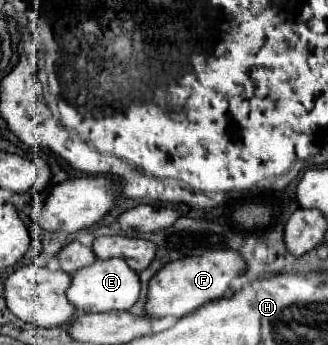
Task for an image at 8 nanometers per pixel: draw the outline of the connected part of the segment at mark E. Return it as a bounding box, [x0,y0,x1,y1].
[66,258,140,312]

